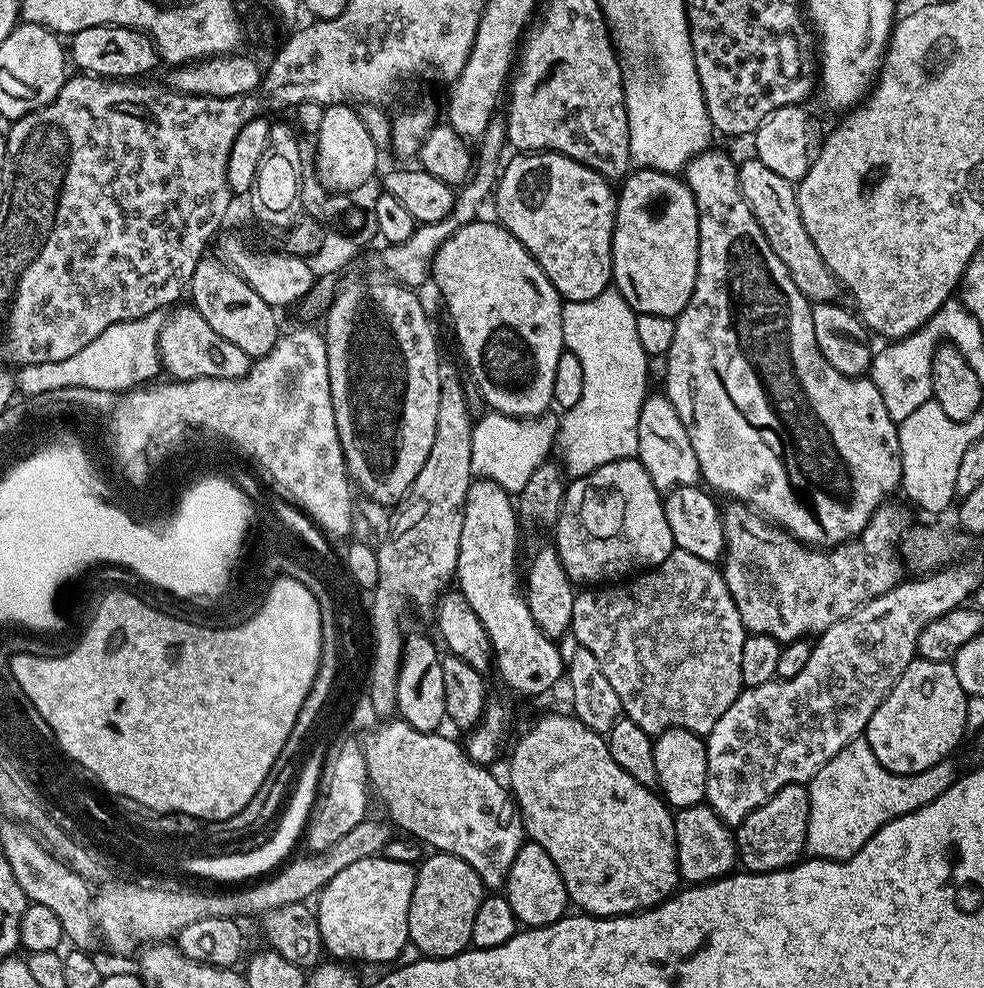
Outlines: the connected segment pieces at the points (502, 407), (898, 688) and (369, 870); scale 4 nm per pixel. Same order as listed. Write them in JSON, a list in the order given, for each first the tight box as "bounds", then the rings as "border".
[{"bounds":[431,218,566,418],"border":[[[477,218],[462,226],[438,250],[432,263],[431,279],[436,280],[448,307],[448,316],[456,327],[460,352],[468,363],[468,372],[476,383],[482,399],[494,412],[507,416],[531,418],[545,415],[554,401],[554,369],[558,358],[566,351],[562,338],[562,297],[546,278],[538,262],[510,234],[510,230],[495,219]]]},{"bounds":[862,660,968,776],"border":[[[913,660],[910,666],[898,678],[898,682],[890,690],[890,694],[874,710],[867,728],[862,736],[870,742],[870,750],[874,750],[874,758],[886,766],[894,774],[909,776],[922,770],[930,770],[935,764],[941,764],[949,759],[952,751],[960,744],[960,739],[966,736],[966,708],[968,696],[958,686],[958,674],[954,674],[951,663],[947,660]]]},{"bounds":[314,854,416,965],"border":[[[382,854],[379,856],[371,856],[370,858],[362,858],[362,862],[353,862],[352,865],[346,866],[346,870],[341,870],[339,874],[334,874],[334,878],[330,878],[330,882],[324,888],[321,888],[318,893],[318,899],[314,904],[314,911],[318,918],[318,930],[320,931],[320,937],[324,943],[324,952],[329,957],[335,958],[340,962],[354,960],[365,960],[368,964],[388,964],[391,965],[394,961],[397,961],[400,957],[400,951],[406,947],[410,942],[408,939],[408,915],[410,914],[410,898],[414,894],[414,882],[416,881],[416,868],[413,865],[408,865],[403,858],[397,858],[391,860],[386,858]]]}]

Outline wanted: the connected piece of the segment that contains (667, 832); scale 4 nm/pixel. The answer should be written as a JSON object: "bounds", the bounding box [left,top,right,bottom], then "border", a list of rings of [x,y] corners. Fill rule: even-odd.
{"bounds":[506,712,682,916],"border":[[[552,712],[549,716],[534,721],[532,729],[522,733],[520,741],[512,748],[512,761],[508,764],[506,784],[513,800],[520,808],[520,817],[524,820],[527,839],[533,844],[542,845],[546,854],[554,858],[554,866],[558,866],[564,879],[568,899],[575,907],[576,904],[580,907],[577,909],[581,913],[590,916],[626,916],[633,912],[643,912],[645,908],[652,908],[655,904],[661,904],[668,899],[682,884],[680,867],[676,861],[676,822],[673,809],[653,789],[642,786],[642,782],[634,782],[634,778],[630,778],[630,774],[626,774],[626,770],[622,770],[622,766],[618,766],[618,762],[610,758],[608,741],[601,733],[590,730],[581,720],[577,720],[575,715],[567,715]]]}

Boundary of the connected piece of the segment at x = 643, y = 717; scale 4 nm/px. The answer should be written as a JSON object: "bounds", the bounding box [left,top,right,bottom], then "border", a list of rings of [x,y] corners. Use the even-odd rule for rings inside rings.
{"bounds":[571,550,746,738],"border":[[[673,550],[673,552],[666,558],[666,562],[662,562],[656,568],[645,571],[643,574],[637,575],[635,578],[628,578],[623,582],[613,583],[611,586],[592,586],[587,590],[577,591],[576,597],[574,598],[574,618],[572,619],[571,635],[573,637],[576,636],[577,641],[575,643],[579,645],[579,647],[590,650],[590,654],[594,654],[594,658],[598,658],[598,662],[602,666],[602,674],[606,674],[606,678],[609,680],[610,686],[614,686],[614,691],[618,693],[623,715],[627,717],[627,719],[638,722],[638,726],[642,726],[642,730],[646,730],[646,734],[653,738],[660,736],[667,728],[685,728],[694,734],[707,737],[708,733],[714,730],[714,722],[718,722],[718,718],[722,718],[722,714],[726,714],[726,710],[730,710],[732,703],[740,697],[742,691],[742,642],[746,635],[746,629],[742,622],[742,618],[738,614],[738,606],[734,606],[734,598],[726,586],[721,569],[717,567],[716,564],[707,564],[707,562],[702,558],[694,558],[694,554],[686,554],[679,550]]]}

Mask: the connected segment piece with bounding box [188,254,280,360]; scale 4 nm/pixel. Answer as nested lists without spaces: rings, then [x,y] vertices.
[[[215,255],[202,256],[189,280],[188,296],[193,308],[222,338],[257,360],[269,353],[280,337],[277,311],[263,301],[254,288]]]

